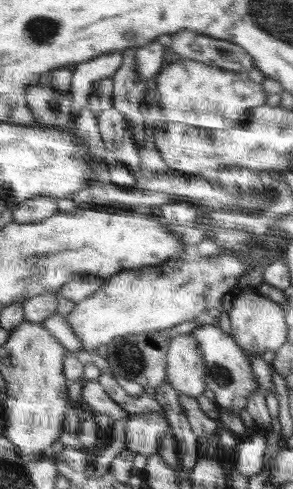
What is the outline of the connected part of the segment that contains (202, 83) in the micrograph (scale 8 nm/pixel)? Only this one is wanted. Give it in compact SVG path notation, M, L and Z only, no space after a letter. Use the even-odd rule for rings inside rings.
M189 59L172 60L165 63L157 77L157 91L161 95L161 107L177 107L177 111L163 111L167 121L177 121L201 129L231 129L235 123L246 123L250 111L266 103L267 95L262 83L252 80L243 81L237 72L225 71L225 68L205 65L205 63ZM197 99L197 107L201 111L193 111L193 107L185 107ZM181 105L185 111L181 111Z

